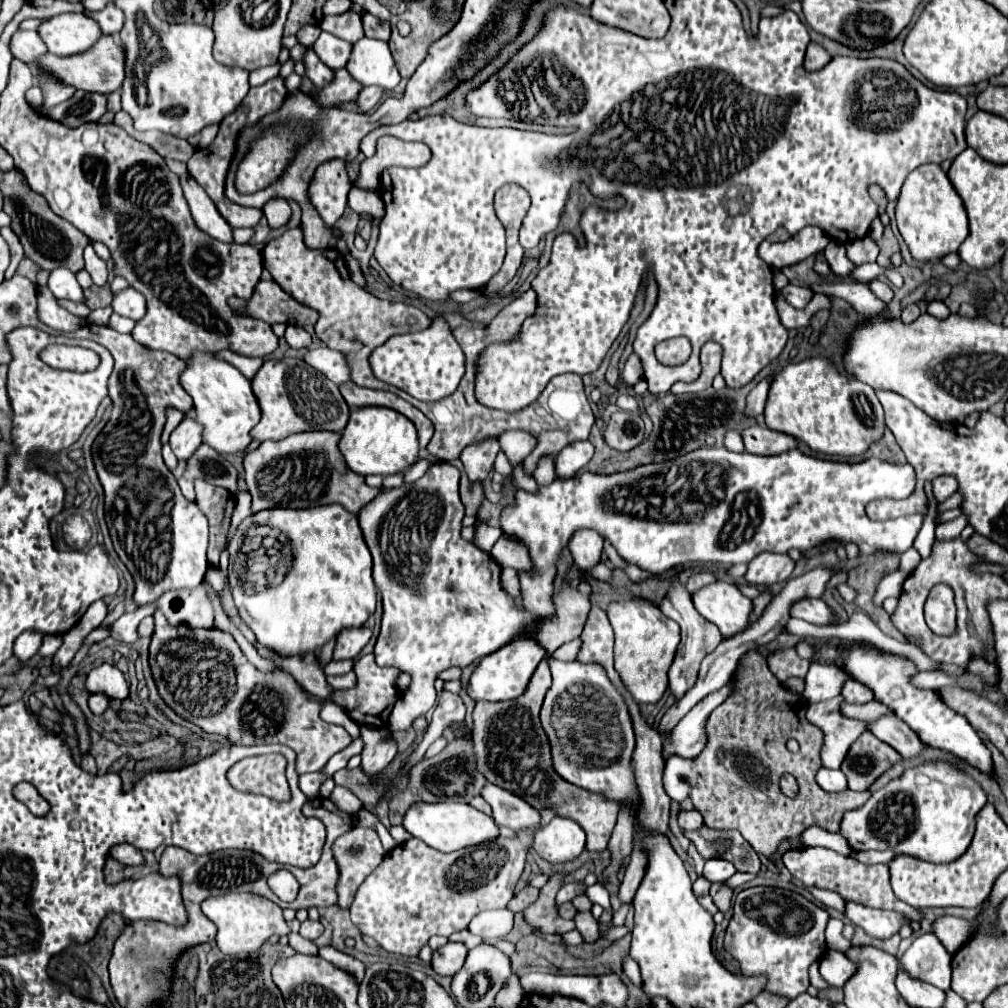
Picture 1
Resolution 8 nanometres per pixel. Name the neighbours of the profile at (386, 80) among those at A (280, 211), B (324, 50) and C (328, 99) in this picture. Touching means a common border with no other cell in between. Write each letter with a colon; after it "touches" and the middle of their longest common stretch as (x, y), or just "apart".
A: apart
B: touches (349, 56)
C: touches (353, 78)

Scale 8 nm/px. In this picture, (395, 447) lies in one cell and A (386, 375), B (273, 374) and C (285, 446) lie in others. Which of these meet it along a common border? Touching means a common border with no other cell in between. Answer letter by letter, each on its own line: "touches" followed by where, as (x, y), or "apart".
A: apart
B: touches (347, 422)
C: touches (344, 459)

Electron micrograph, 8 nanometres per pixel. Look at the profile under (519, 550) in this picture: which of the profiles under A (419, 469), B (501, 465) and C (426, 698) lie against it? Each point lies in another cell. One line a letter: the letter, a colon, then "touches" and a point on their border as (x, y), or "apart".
A: apart
B: apart
C: touches (496, 560)

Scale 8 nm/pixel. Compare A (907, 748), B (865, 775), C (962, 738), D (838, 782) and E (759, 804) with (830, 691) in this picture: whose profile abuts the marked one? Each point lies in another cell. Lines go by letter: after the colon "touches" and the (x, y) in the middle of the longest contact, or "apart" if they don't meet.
A: apart
B: apart
C: touches (835, 665)
D: apart
E: touches (805, 699)

